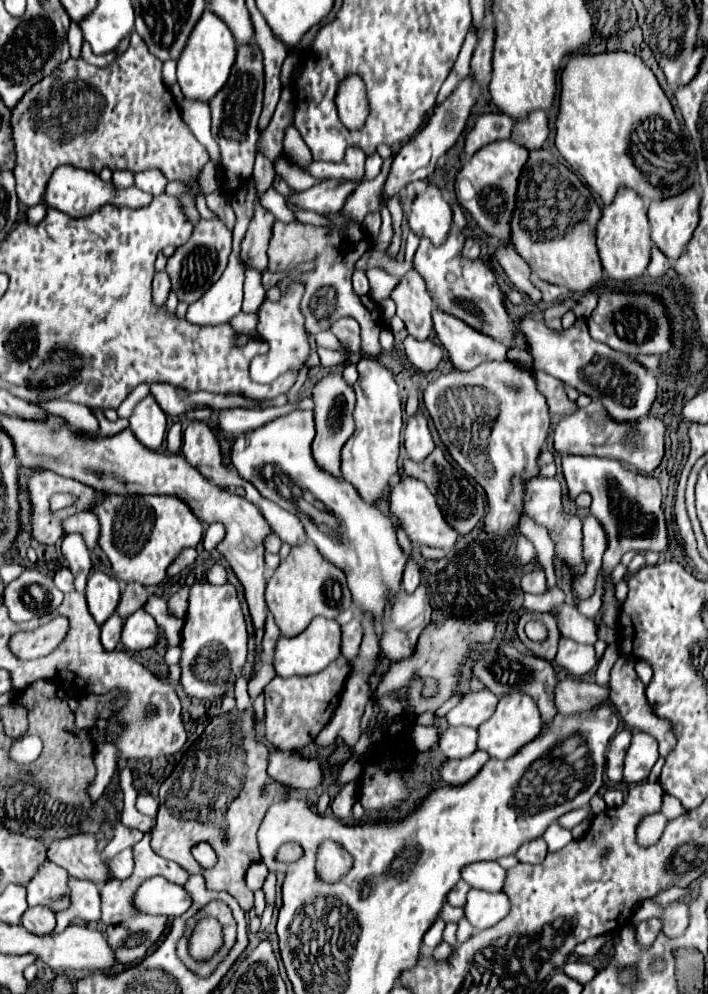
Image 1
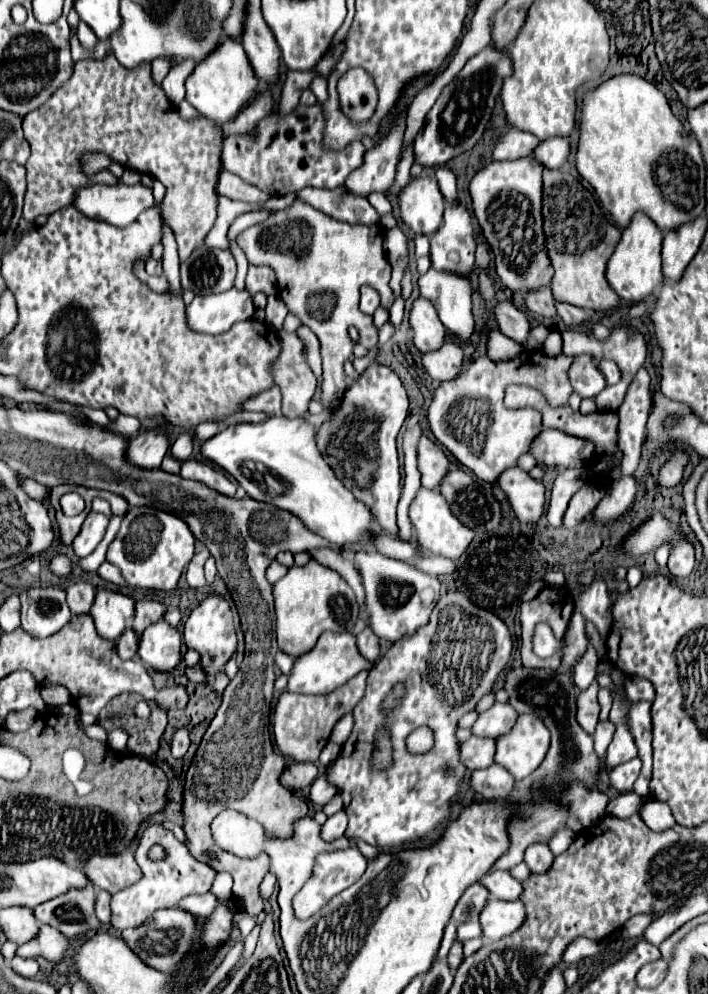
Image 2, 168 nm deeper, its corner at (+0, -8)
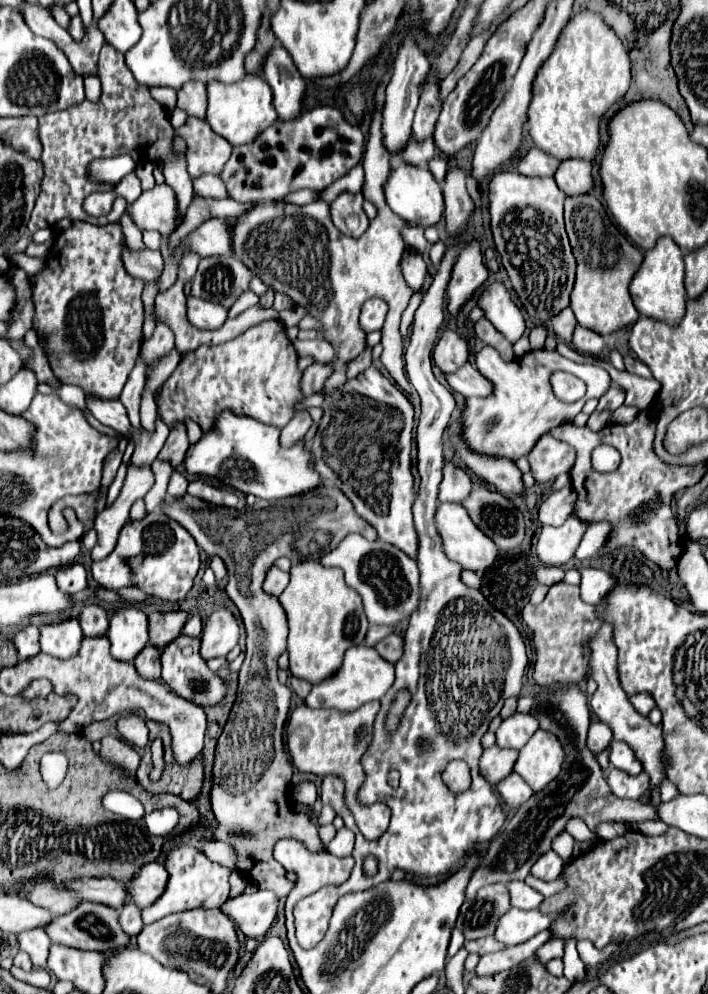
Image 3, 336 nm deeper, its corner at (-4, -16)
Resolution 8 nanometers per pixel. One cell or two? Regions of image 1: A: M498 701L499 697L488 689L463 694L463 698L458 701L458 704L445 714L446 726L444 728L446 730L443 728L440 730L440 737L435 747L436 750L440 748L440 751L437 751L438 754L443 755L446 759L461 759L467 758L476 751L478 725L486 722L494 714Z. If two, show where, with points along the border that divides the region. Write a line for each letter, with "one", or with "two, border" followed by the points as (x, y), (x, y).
A: two, border (446, 726), (463, 725), (476, 729)

